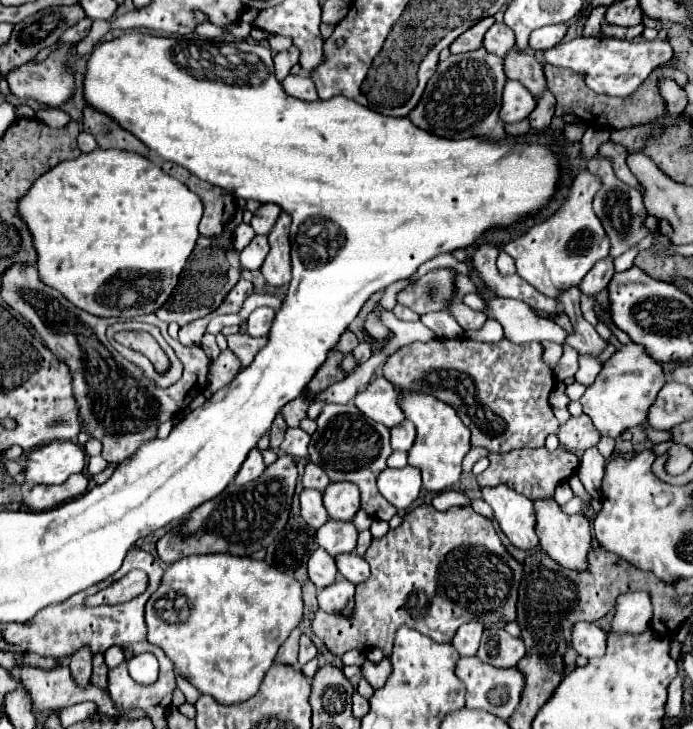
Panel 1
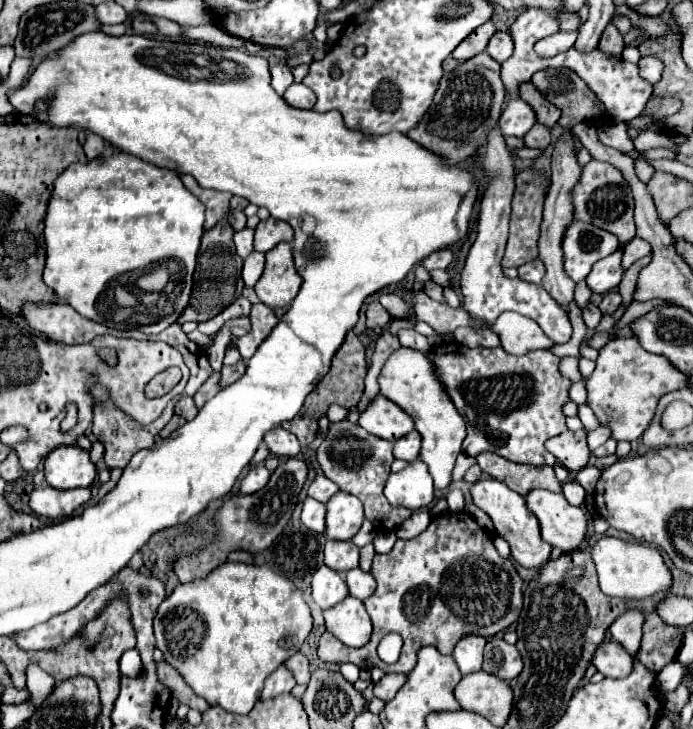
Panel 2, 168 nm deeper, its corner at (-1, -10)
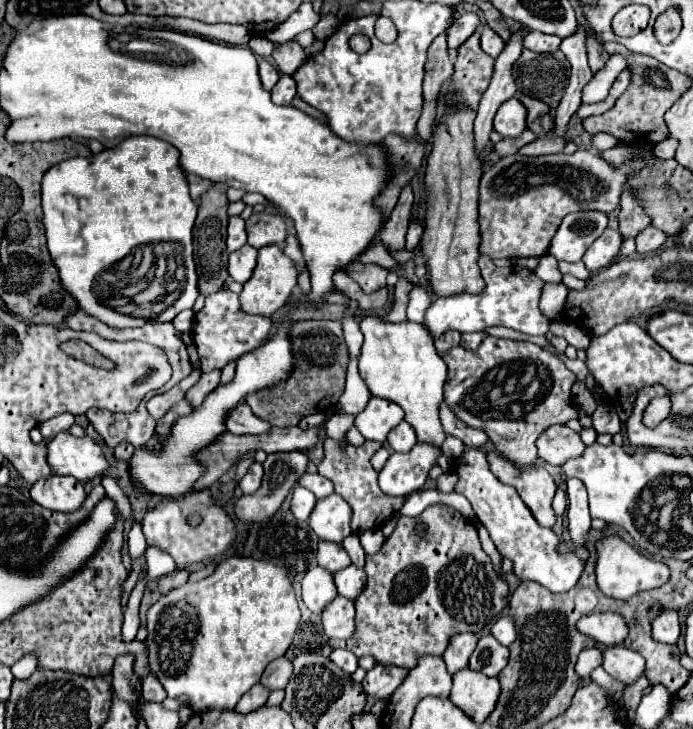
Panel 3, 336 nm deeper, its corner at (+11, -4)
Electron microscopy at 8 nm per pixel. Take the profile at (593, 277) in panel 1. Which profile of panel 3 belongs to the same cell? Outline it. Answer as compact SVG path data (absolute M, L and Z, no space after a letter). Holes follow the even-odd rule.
M606 228L604 234L586 250L582 262L590 272L600 272L602 268L608 268L614 264L620 252L620 244L622 244L620 232Z

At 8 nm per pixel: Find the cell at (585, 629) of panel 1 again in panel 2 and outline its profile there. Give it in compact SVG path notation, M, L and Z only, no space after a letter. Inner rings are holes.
M606 640L604 644L600 644L600 650L596 650L592 664L604 676L626 678L634 668L634 656L630 656L618 642Z

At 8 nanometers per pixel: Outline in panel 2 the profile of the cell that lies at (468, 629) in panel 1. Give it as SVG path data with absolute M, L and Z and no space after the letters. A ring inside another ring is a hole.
M480 636L462 638L462 640L456 644L452 656L454 656L454 660L456 660L456 664L458 664L458 668L460 668L460 672L462 672L464 676L480 670L484 644L486 644L486 640L480 638Z

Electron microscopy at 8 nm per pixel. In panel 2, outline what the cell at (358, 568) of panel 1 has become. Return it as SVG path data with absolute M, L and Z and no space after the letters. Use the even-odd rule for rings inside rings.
M354 568L354 570L346 572L346 584L350 588L350 596L354 596L358 600L366 600L376 590L374 576L370 572L360 570L360 568Z

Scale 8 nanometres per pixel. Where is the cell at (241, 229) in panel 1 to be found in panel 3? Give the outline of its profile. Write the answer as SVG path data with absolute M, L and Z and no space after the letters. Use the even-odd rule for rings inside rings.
M240 216L230 218L228 222L228 250L234 252L238 248L242 248L246 244L246 228L244 228L244 220Z

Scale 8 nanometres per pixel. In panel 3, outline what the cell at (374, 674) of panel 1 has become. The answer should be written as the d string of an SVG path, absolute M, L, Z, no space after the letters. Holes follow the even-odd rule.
M376 664L362 680L362 686L366 690L368 696L376 696L376 698L388 698L406 678L408 670L406 668L398 668L398 666L382 666Z

